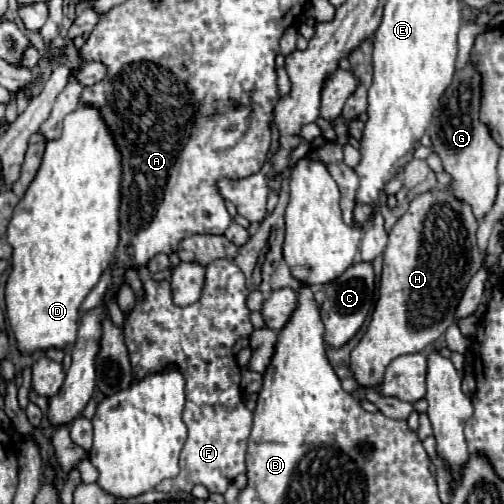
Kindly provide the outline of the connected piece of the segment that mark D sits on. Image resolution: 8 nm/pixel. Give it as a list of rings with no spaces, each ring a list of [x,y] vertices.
[[[78,107],[74,113],[70,113],[64,119],[64,127],[62,127],[62,135],[60,139],[54,139],[46,145],[46,153],[40,165],[40,171],[36,175],[36,179],[32,181],[32,185],[28,187],[26,195],[22,197],[22,201],[16,205],[14,209],[14,217],[8,225],[8,235],[6,241],[12,247],[12,271],[8,275],[6,281],[6,315],[10,321],[10,327],[14,331],[16,337],[16,345],[18,351],[24,355],[32,355],[36,351],[48,351],[48,349],[66,349],[68,345],[76,343],[76,331],[78,331],[78,317],[80,317],[80,305],[86,299],[86,295],[96,287],[96,283],[100,281],[102,273],[108,269],[110,261],[112,261],[112,253],[118,245],[118,207],[120,207],[120,153],[114,145],[114,139],[108,131],[108,127],[104,125],[100,113],[96,107]]]

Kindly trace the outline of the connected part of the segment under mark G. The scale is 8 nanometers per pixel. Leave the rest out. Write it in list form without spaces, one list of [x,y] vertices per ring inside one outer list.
[[[468,61],[464,69],[454,73],[452,83],[448,85],[448,89],[440,99],[438,111],[434,111],[432,125],[428,127],[434,151],[440,155],[446,173],[452,175],[450,183],[452,193],[456,193],[456,197],[460,197],[462,201],[468,201],[478,219],[482,219],[490,211],[496,199],[496,189],[498,189],[496,163],[500,155],[500,145],[496,145],[488,127],[478,119],[480,97],[482,97],[480,93],[482,93],[480,73]]]

